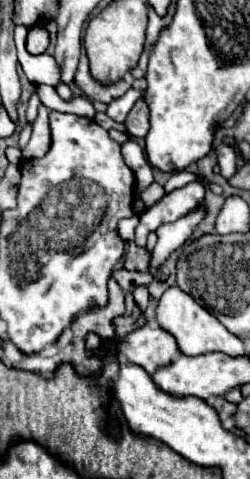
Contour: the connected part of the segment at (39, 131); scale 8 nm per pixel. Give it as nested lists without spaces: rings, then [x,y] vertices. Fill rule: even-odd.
[[[45,105],[39,107],[39,115],[33,123],[33,133],[31,139],[27,143],[27,147],[23,149],[23,157],[25,159],[35,159],[35,157],[43,157],[51,147],[51,131],[49,131],[49,109]]]

